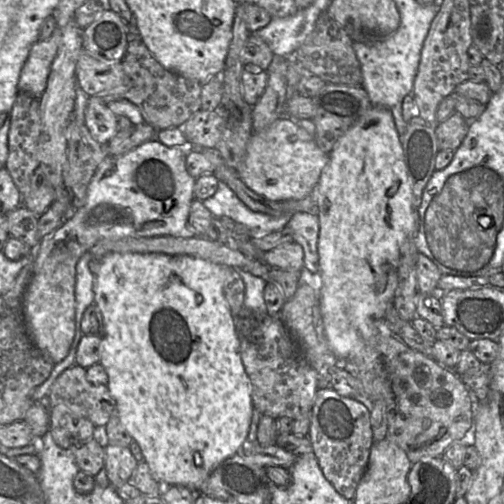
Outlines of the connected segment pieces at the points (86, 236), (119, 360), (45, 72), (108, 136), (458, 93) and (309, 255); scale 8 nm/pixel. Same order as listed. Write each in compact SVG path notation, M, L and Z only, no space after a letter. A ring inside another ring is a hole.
M156 139L148 141L128 153L120 156L113 156L106 154L103 161L98 165L95 174L93 175L88 188L86 200L75 211L73 216L65 220L63 224L58 227L51 234L43 237L40 240L37 248L33 252L32 274L27 284L22 298L22 309L24 316L24 324L27 335L31 342L43 353L46 354L54 364L61 362L68 354L75 337L75 283L76 283L76 264L80 257L89 251L97 242L103 239L119 240L123 238L153 238L161 236L172 236L176 238L191 238L193 237L191 228L189 226L190 206L195 199L193 188L196 179L191 177L186 170L187 149L180 149L174 147L167 147L157 141Z
M111 253L100 259L99 271L95 275L93 283L94 303L102 316L99 363L105 368L108 375L107 387L115 401L115 413L133 440L140 446L144 461L148 464L152 476L161 485L184 486L198 493L211 472L224 460L240 453L247 442L254 410L252 383L242 362L235 317L223 293L224 282L232 271L238 271L238 269L189 255ZM196 454L201 456L201 466L195 464Z
M56 25L52 35L39 39L30 49L28 58L21 70L18 90L40 99L44 94L51 66L56 58L62 38L62 28Z
M98 96L88 98L84 121L93 139L101 145L107 145L119 132L117 116Z
M465 81L449 95L454 102L455 113L470 125L485 111L492 92L486 82Z
M297 212L286 225L295 243L304 251L304 268L311 273L319 273L318 239L320 225L318 216Z

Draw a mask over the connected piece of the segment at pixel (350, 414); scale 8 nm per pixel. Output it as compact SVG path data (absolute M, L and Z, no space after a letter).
M331 387L318 389L310 413L309 438L313 453L325 478L335 490L349 500L355 500L373 446L370 410L354 398L339 395Z

